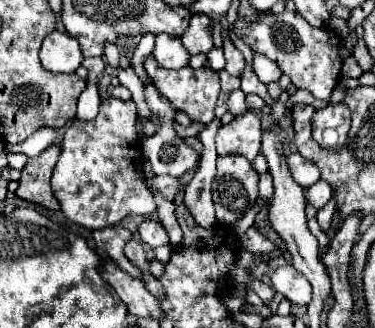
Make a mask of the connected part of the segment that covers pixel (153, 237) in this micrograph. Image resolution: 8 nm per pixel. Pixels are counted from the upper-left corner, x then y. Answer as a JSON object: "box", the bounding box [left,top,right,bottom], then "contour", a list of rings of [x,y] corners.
{"box":[139,220,169,248],"contour":[[[143,220],[143,222],[139,224],[139,236],[141,236],[141,240],[143,240],[145,244],[149,244],[151,248],[169,244],[167,232],[165,232],[165,228],[163,228],[157,220]]]}

